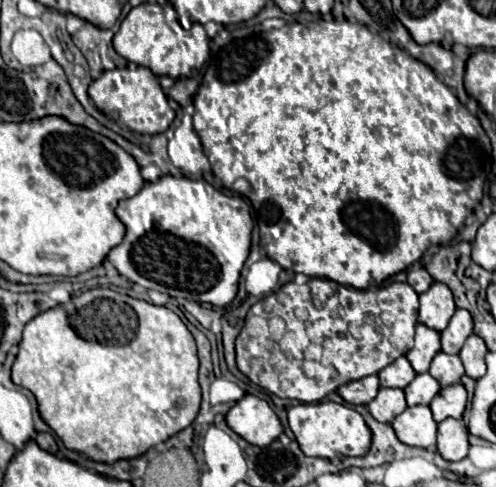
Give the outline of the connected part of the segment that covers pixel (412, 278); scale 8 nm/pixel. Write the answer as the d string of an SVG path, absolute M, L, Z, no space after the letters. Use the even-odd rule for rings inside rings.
M416 265L416 267L412 267L408 271L408 283L420 295L420 293L424 293L432 285L432 277L430 277L430 273L422 265Z

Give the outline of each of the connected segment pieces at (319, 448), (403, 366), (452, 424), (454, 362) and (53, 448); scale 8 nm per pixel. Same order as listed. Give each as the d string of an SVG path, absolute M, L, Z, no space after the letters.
M320 401L320 403L298 403L288 409L288 425L304 451L310 457L346 457L346 455L364 455L370 449L370 429L364 423L362 415L346 405Z
M398 357L394 363L390 363L388 367L384 367L378 373L380 387L404 389L414 377L416 377L416 371L412 369L412 365L410 365L410 361L406 357Z
M462 419L438 423L438 453L448 461L460 461L468 455L468 429Z
M444 351L436 353L436 357L432 359L430 371L428 371L442 387L460 383L460 377L464 375L464 367L458 355L448 355Z
M38 433L38 435L36 435L36 443L38 443L44 451L48 451L48 453L52 453L52 455L58 453L58 445L56 445L56 441L54 441L54 437L52 437L50 433Z

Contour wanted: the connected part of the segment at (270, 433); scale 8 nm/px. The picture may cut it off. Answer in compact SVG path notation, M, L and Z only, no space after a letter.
M244 395L228 413L226 413L228 427L242 427L232 429L242 439L246 439L252 445L266 447L282 433L282 423L272 411L272 407L254 395Z

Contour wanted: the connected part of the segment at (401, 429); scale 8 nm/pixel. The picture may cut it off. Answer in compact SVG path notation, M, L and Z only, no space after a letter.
M416 405L402 411L392 427L396 437L412 447L434 447L436 445L436 421L428 405Z

